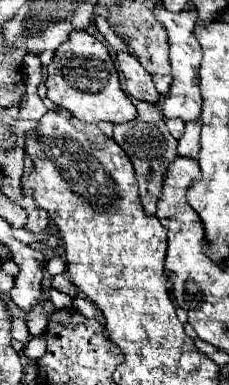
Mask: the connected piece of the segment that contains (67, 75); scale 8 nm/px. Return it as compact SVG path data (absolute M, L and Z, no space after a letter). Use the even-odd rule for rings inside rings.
M87 31L71 33L69 41L55 51L53 61L47 67L47 97L85 123L125 123L137 117L133 101L127 99L119 85L119 73L109 49Z

